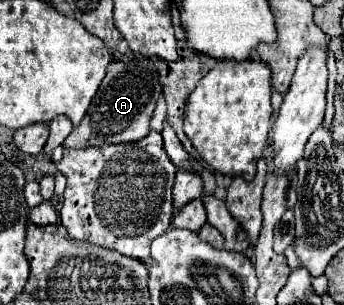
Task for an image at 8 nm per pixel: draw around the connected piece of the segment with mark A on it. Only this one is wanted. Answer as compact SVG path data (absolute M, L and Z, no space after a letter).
M140 57L130 63L112 61L82 123L74 127L72 135L64 141L64 147L82 149L82 147L102 147L110 143L114 145L132 143L144 139L150 131L150 119L160 95L162 85L158 81L156 65L150 59Z

